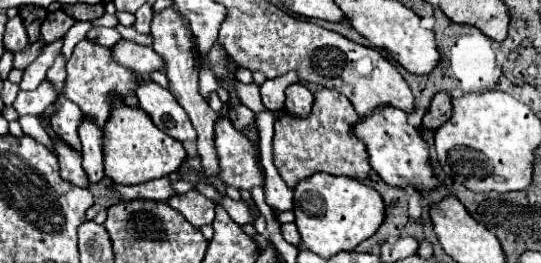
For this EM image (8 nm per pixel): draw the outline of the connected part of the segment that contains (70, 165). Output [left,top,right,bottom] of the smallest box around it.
[38,115,88,187]

